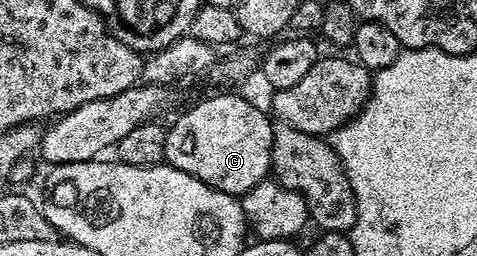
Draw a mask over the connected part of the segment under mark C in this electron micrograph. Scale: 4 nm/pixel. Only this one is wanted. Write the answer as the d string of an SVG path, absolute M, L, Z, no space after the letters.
M212 95L201 101L197 107L189 109L176 119L176 124L168 127L166 137L167 166L176 167L182 173L192 175L198 181L210 185L228 195L244 196L254 185L269 178L272 165L272 129L274 123L268 120L254 104L240 95Z

